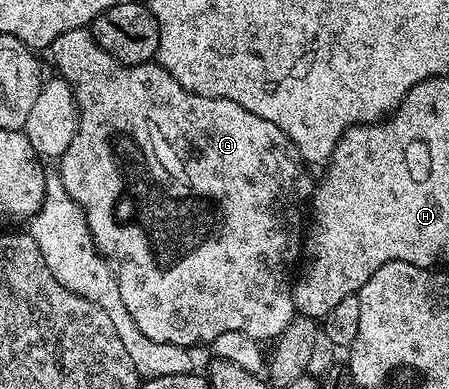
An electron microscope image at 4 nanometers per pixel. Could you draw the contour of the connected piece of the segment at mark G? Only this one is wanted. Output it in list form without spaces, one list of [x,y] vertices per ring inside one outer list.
[[[91,28],[75,29],[58,35],[58,39],[54,39],[50,46],[50,60],[58,77],[72,88],[79,113],[73,142],[58,158],[62,187],[66,187],[70,199],[74,199],[78,207],[82,207],[98,252],[114,263],[122,301],[126,303],[126,311],[130,311],[134,323],[138,323],[138,331],[142,331],[146,339],[154,339],[154,343],[189,347],[207,346],[226,331],[246,331],[246,335],[261,343],[280,337],[282,331],[290,327],[293,317],[297,316],[296,304],[292,298],[293,282],[290,277],[288,281],[288,248],[301,244],[302,230],[306,225],[306,206],[311,202],[314,192],[314,177],[312,181],[308,174],[309,166],[294,147],[292,140],[281,129],[274,127],[270,119],[262,119],[262,115],[254,115],[254,111],[246,111],[246,107],[230,99],[203,97],[186,91],[186,87],[182,87],[182,83],[178,83],[178,79],[174,79],[174,75],[170,75],[170,71],[166,71],[159,63],[118,63],[110,55],[106,55],[102,47],[98,47]]]

